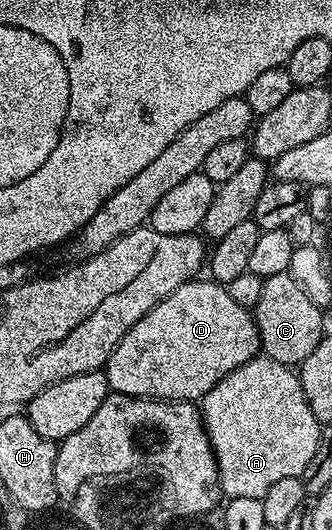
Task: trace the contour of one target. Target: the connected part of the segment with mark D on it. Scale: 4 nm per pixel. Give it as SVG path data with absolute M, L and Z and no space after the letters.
M196 278L173 290L123 335L105 365L107 386L126 396L199 402L221 378L260 352L254 315L237 306L224 285Z

